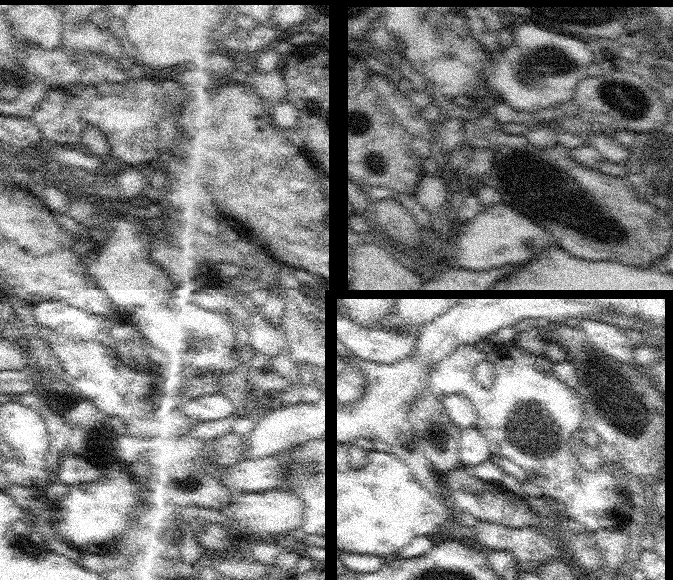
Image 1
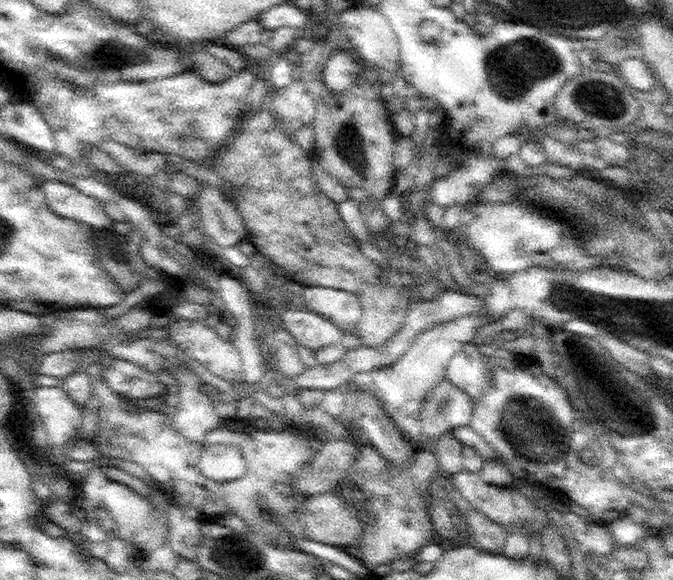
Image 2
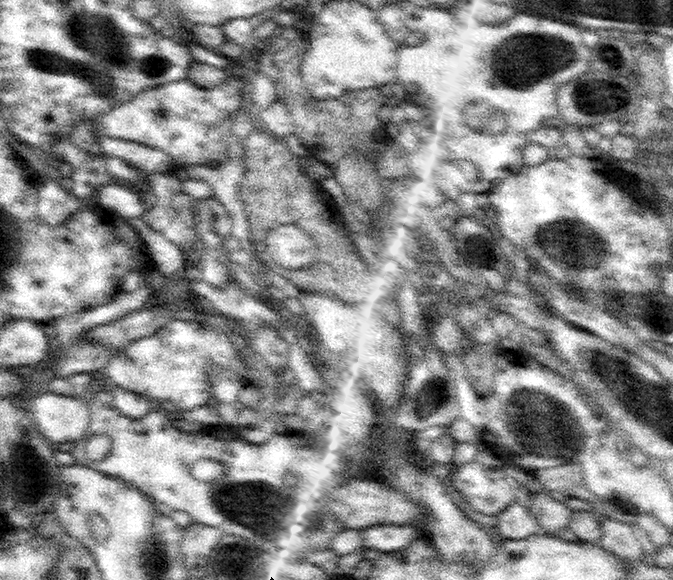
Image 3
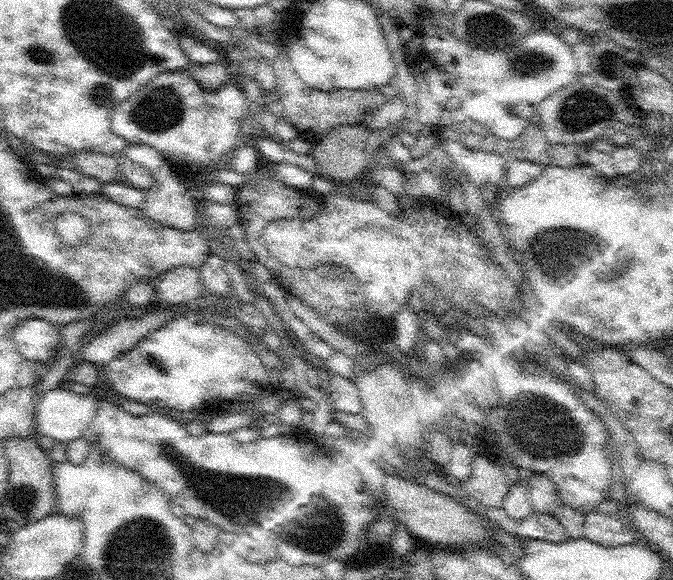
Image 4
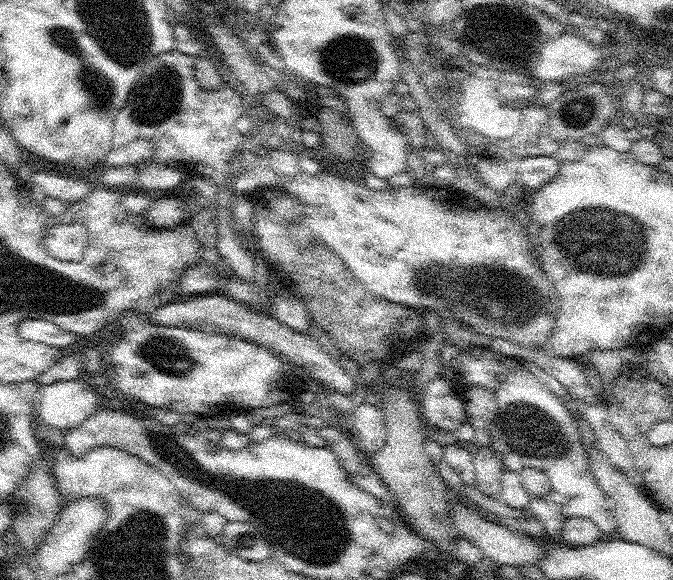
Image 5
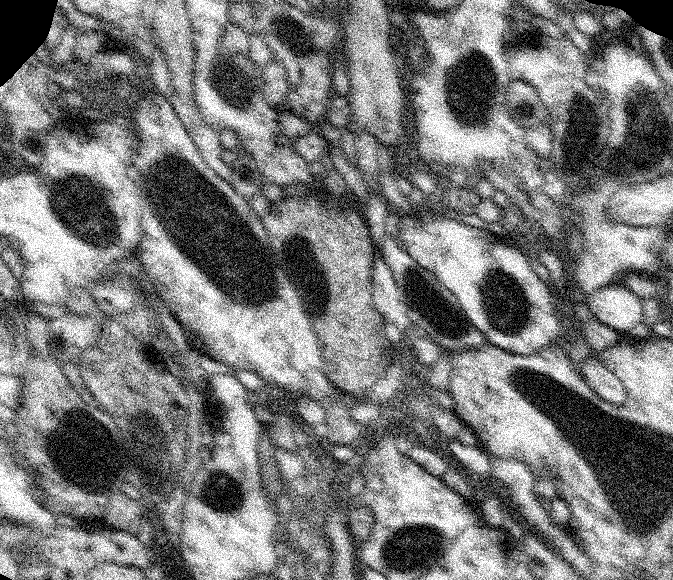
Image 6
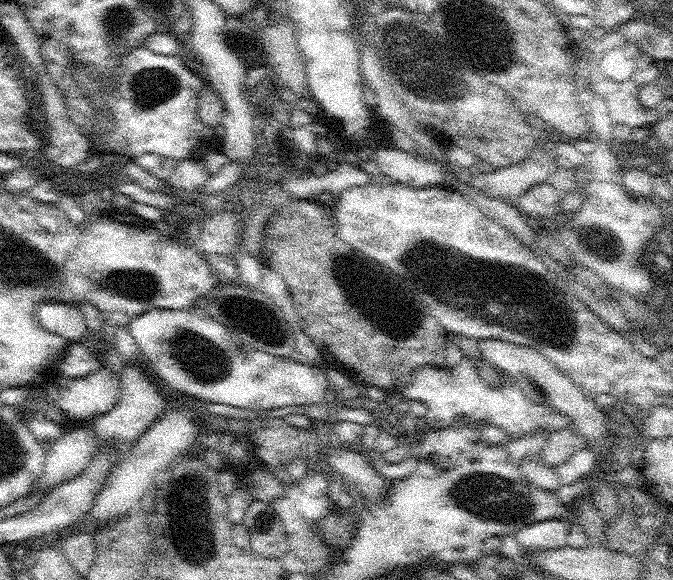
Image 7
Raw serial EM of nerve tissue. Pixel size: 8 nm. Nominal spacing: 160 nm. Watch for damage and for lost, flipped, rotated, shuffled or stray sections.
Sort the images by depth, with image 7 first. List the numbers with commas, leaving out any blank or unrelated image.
7, 6, 5, 4, 3, 2, 1

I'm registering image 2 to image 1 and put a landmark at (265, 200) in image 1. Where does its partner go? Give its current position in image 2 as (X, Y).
(278, 218)

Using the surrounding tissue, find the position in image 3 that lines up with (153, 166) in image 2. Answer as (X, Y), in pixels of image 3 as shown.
(148, 164)

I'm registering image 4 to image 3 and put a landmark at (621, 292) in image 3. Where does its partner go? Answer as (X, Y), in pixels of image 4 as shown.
(623, 294)

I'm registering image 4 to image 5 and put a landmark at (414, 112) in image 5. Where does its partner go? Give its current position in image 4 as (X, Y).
(404, 113)

